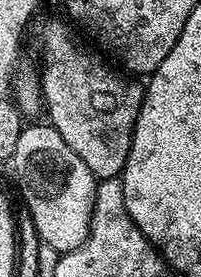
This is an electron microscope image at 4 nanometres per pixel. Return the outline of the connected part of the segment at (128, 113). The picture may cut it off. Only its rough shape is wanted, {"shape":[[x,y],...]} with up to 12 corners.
{"shape":[[63,21],[39,29],[46,120],[96,178],[129,159],[144,86]]}

